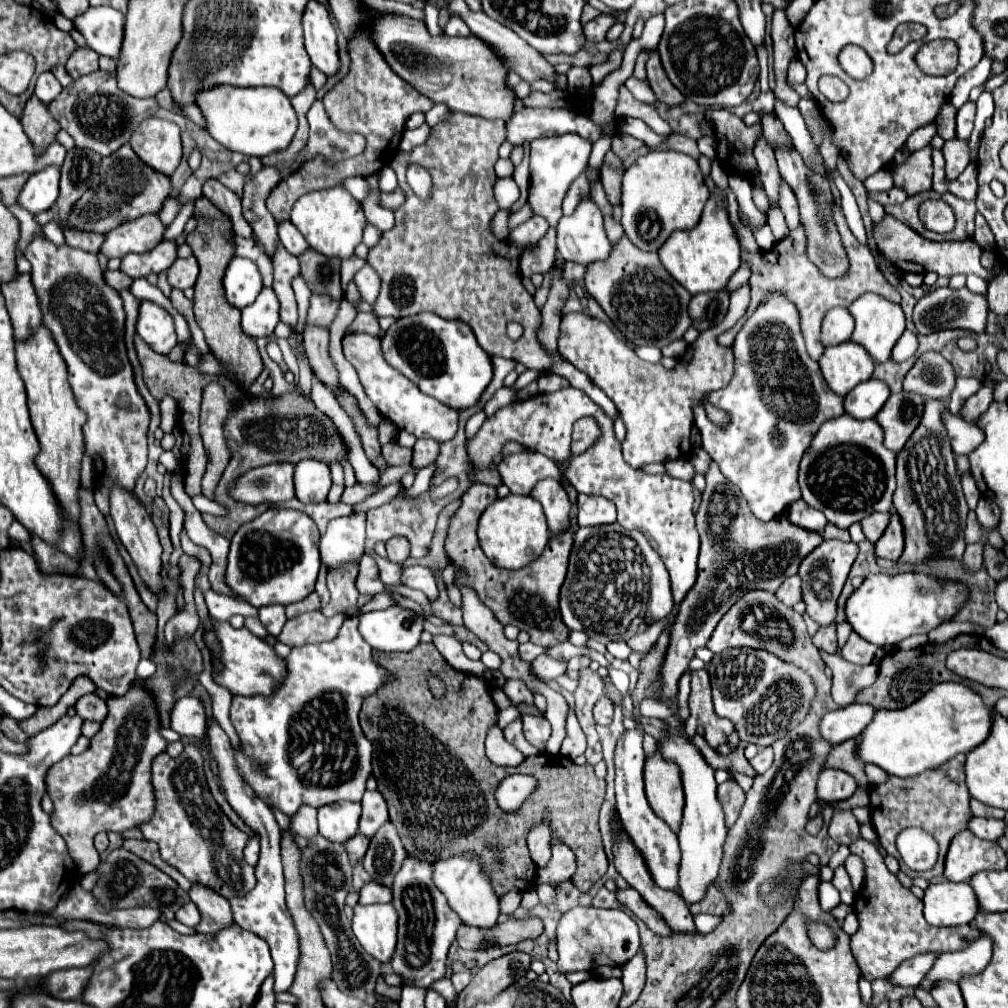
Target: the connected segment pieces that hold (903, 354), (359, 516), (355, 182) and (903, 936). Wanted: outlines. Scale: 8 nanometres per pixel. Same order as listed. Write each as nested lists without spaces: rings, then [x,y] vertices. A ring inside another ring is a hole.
[[[904,332],[902,334],[902,338],[896,342],[896,346],[894,346],[894,350],[892,350],[892,360],[894,362],[904,362],[904,360],[908,360],[914,352],[916,352],[916,348],[918,348],[918,338],[916,338],[916,334],[912,334],[912,332]]]
[[[352,512],[350,516],[334,518],[320,540],[322,562],[328,568],[336,568],[346,562],[358,562],[364,554],[364,540],[366,540],[364,512]]]
[[[352,178],[352,180],[346,180],[344,184],[342,184],[358,202],[362,202],[368,194],[370,194],[370,184],[364,180],[364,178]]]
[[[858,838],[858,842],[854,842],[850,850],[852,854],[860,856],[866,866],[866,882],[854,898],[854,912],[860,926],[856,934],[852,934],[852,954],[866,980],[872,982],[876,978],[886,978],[904,960],[918,954],[944,954],[962,950],[980,936],[980,930],[972,924],[960,924],[950,928],[938,928],[928,924],[922,916],[922,900],[916,898],[908,888],[904,888],[894,874],[890,874],[884,864],[884,856],[872,842]]]

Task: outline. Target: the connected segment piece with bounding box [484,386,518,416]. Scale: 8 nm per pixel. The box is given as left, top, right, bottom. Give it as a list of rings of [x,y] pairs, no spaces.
[[[502,386],[502,388],[500,388],[500,390],[486,402],[484,412],[486,412],[486,416],[492,416],[498,408],[508,406],[510,402],[516,402],[516,400],[518,400],[518,390],[508,388],[508,386]]]

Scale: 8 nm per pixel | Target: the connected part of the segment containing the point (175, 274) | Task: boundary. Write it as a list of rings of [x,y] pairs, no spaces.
[[[194,256],[182,260],[178,258],[170,268],[168,268],[168,282],[172,288],[178,288],[178,290],[186,290],[186,288],[192,288],[196,284],[196,278],[198,278],[198,262]]]

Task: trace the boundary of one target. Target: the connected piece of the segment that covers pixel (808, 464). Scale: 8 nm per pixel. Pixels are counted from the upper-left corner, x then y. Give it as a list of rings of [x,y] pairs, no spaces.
[[[848,414],[820,426],[798,470],[800,492],[808,506],[824,512],[838,528],[848,528],[872,512],[888,512],[896,488],[896,454],[884,448],[882,440],[882,428],[874,420],[856,420]]]

